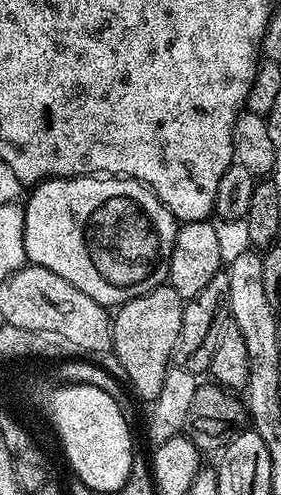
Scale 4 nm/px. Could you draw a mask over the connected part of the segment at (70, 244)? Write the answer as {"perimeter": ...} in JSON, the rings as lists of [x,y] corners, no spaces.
{"perimeter":[[[83,176],[80,178],[46,178],[37,183],[34,190],[25,199],[23,240],[26,249],[26,257],[33,265],[40,268],[48,268],[48,272],[56,272],[56,276],[64,276],[68,284],[80,288],[84,296],[92,296],[102,306],[117,308],[123,306],[128,300],[136,296],[144,296],[155,290],[157,286],[163,285],[169,279],[170,270],[156,268],[152,278],[146,278],[130,288],[116,288],[102,280],[96,266],[90,262],[88,252],[84,250],[82,240],[82,226],[88,216],[88,212],[98,206],[102,200],[108,198],[110,192],[118,194],[132,194],[124,188],[130,186],[130,178],[121,176]]]}

